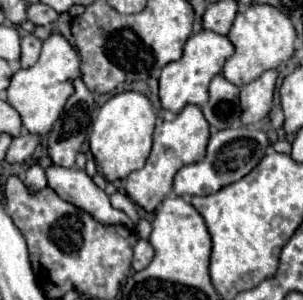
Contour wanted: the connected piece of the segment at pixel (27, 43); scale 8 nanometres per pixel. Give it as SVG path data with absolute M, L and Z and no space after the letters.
M28 34L22 38L22 58L20 58L20 66L28 68L32 66L38 56L40 56L40 48L42 48L42 40L36 38L34 34Z

